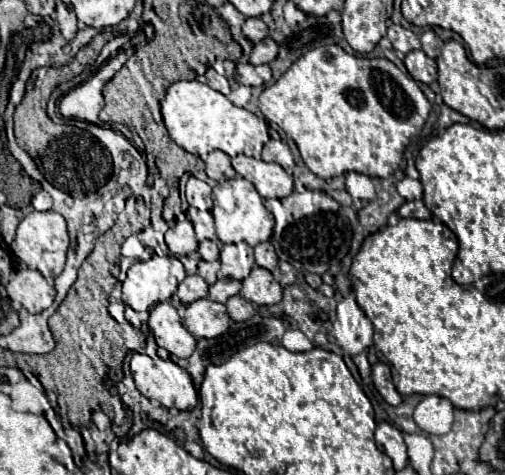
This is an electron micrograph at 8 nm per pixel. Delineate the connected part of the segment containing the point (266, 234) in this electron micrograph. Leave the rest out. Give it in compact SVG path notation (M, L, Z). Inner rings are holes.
M234 177L228 181L222 181L214 187L212 191L214 197L214 207L212 207L212 215L216 219L216 233L218 239L222 243L248 243L248 245L258 245L262 241L268 241L272 235L272 213L268 213L268 209L264 207L264 199L258 195L256 187L242 179L242 177Z

